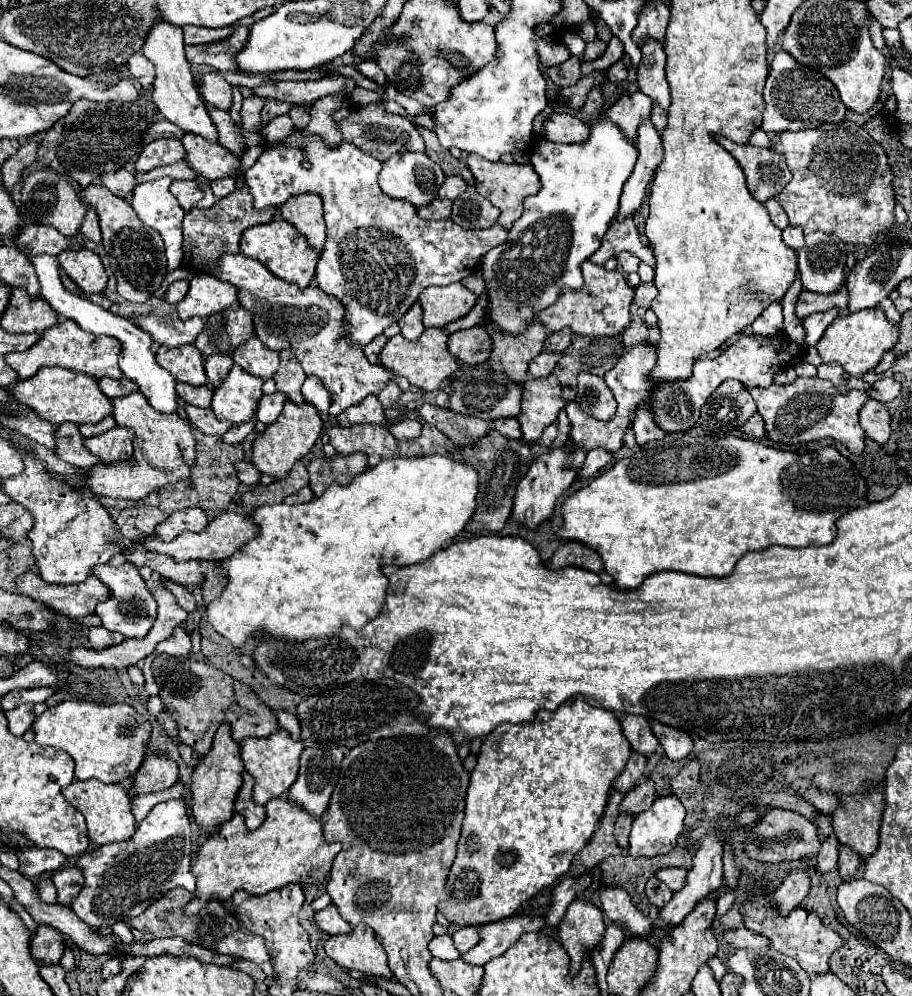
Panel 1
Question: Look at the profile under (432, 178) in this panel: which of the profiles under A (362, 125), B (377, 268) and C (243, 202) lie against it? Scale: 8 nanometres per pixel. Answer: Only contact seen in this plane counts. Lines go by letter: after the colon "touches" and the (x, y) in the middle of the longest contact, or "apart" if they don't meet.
A: touches (404, 152)
B: touches (391, 196)
C: apart

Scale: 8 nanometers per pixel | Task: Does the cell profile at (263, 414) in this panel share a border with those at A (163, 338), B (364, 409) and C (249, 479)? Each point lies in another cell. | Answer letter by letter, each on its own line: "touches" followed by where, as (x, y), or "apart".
A: apart
B: apart
C: apart

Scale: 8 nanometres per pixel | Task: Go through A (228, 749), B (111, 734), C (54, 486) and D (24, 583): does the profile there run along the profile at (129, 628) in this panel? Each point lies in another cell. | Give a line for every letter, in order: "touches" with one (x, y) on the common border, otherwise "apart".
A: apart
B: apart
C: touches (98, 564)
D: touches (107, 590)

